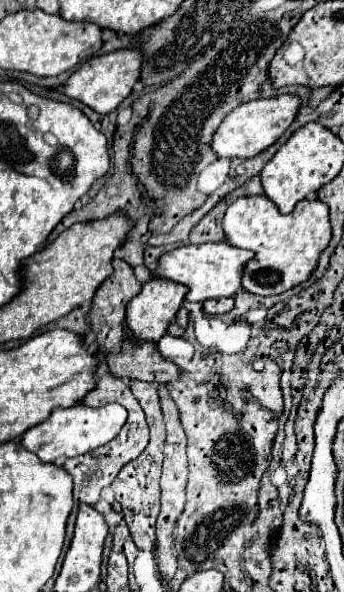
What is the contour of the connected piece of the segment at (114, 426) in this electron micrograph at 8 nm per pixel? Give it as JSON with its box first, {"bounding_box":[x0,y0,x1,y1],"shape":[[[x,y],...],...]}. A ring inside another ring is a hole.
{"bounding_box":[21,404,127,462],"shape":[[[77,404],[71,408],[55,408],[45,422],[29,428],[23,434],[21,444],[29,452],[37,454],[43,462],[55,462],[61,456],[81,456],[85,452],[91,452],[93,448],[107,444],[121,432],[125,420],[127,410],[121,404],[107,404],[101,408],[89,408],[85,404]]]}

